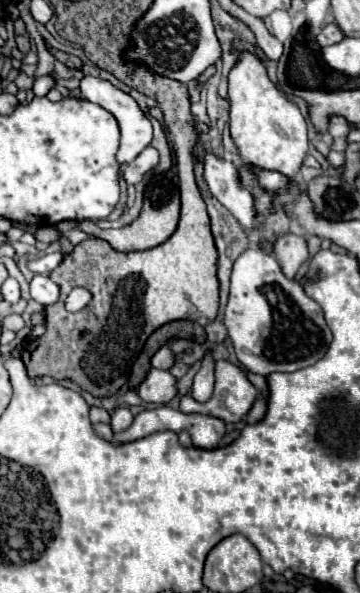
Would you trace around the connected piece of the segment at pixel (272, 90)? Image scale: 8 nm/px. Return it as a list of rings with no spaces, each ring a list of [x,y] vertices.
[[[241,52],[241,56],[237,58],[237,64],[229,72],[229,102],[231,102],[231,120],[229,120],[231,136],[243,158],[241,182],[253,190],[257,212],[267,216],[271,212],[275,198],[265,194],[257,186],[257,180],[255,180],[253,172],[249,170],[249,164],[255,164],[259,168],[279,170],[293,180],[297,170],[301,168],[307,148],[309,148],[307,122],[305,122],[305,116],[301,114],[299,106],[293,100],[289,100],[271,82],[267,68],[251,52]]]

